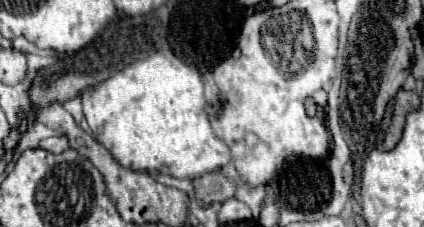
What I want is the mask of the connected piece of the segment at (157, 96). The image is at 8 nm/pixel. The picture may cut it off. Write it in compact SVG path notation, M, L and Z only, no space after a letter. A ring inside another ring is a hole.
M157 51L145 61L129 65L125 71L115 73L107 81L89 87L81 95L83 113L95 139L107 147L113 157L127 169L153 171L177 179L197 179L205 173L223 169L231 161L229 147L215 137L209 115L205 113L203 81L197 67L179 61L171 51Z

